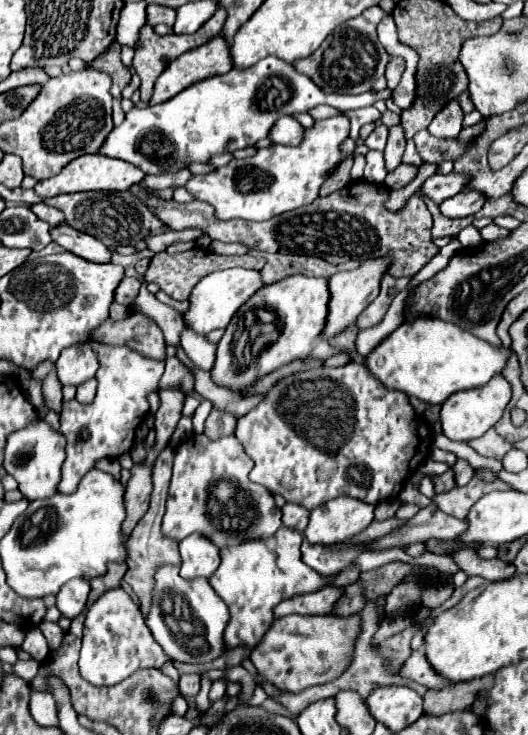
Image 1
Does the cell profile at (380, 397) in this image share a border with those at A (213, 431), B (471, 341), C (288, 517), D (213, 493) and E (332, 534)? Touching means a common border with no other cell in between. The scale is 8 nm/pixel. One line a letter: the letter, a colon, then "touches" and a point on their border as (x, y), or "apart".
A: touches (236, 426)
B: touches (383, 384)
C: touches (299, 505)
D: touches (252, 467)
E: touches (343, 496)

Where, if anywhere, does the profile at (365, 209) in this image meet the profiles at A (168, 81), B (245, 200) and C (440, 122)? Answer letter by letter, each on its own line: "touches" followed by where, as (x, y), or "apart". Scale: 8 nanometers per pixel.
A: apart
B: touches (249, 220)
C: apart

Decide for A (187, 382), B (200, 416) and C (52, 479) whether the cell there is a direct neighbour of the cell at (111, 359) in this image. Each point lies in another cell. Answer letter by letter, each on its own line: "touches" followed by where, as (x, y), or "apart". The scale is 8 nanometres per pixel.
A: touches (162, 375)
B: apart
C: touches (63, 460)

